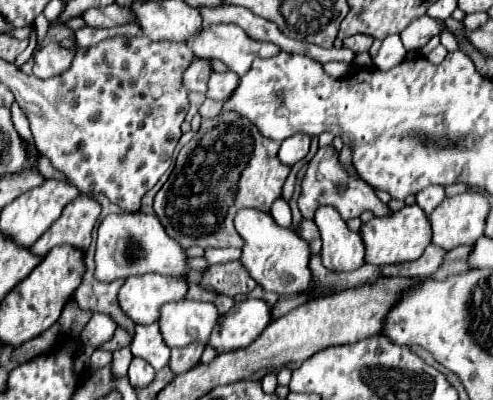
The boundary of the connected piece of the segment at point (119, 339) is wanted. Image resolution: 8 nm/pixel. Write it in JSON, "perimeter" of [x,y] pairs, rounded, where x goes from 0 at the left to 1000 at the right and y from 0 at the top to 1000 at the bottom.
{"perimeter":[[[239,815],[225,850],[205,863],[201,870],[211,875],[233,878],[235,873],[262,865],[266,860],[266,840],[247,818]]]}

